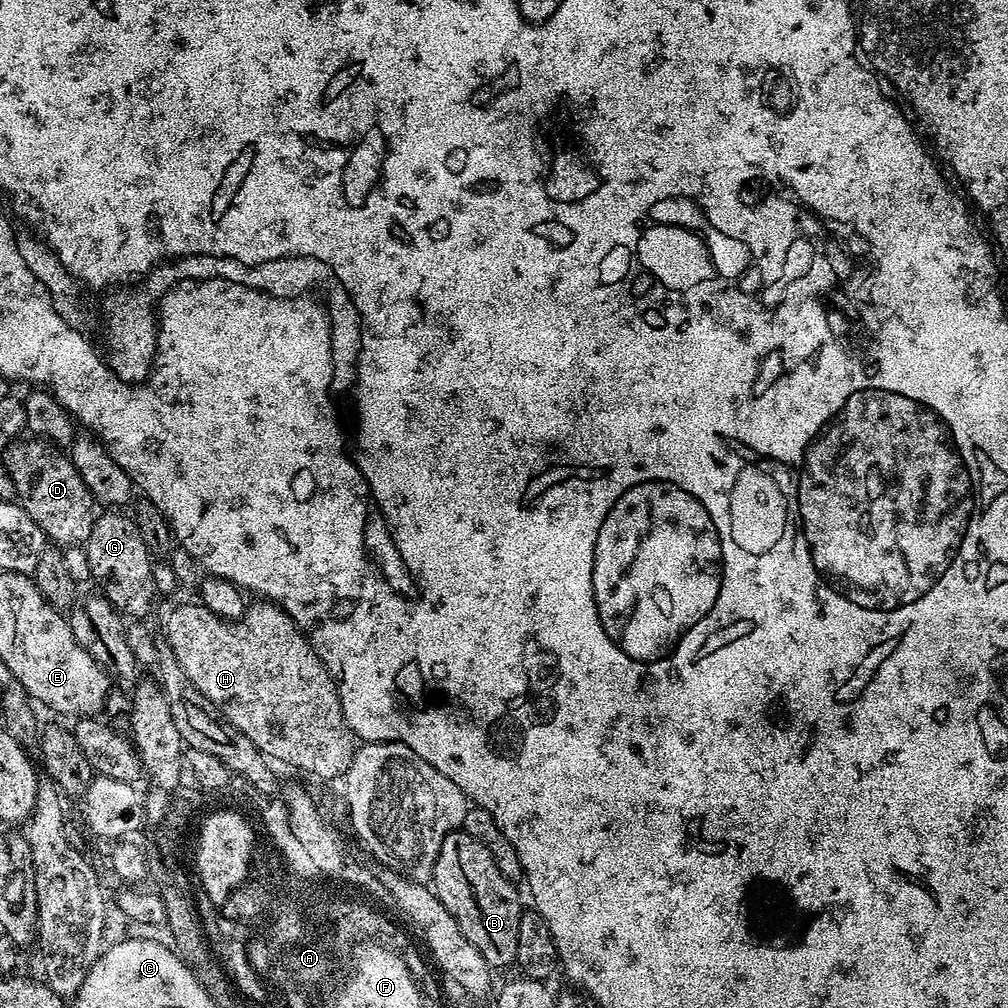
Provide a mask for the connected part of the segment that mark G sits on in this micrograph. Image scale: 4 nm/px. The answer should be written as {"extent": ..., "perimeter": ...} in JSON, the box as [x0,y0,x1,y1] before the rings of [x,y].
{"extent":[86,510,156,618],"perimeter":[[[104,510],[97,515],[94,530],[86,545],[88,568],[100,583],[99,591],[124,618],[144,618],[152,608],[156,576],[152,573],[152,556],[140,528],[120,510]]]}

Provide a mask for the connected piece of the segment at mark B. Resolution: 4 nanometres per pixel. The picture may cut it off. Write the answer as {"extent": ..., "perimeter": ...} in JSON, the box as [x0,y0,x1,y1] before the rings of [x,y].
{"extent":[430,830,522,970],"perimeter":[[[457,830],[442,842],[442,850],[438,850],[438,858],[434,862],[430,881],[432,891],[436,893],[442,906],[446,906],[446,910],[450,910],[450,914],[460,916],[460,910],[456,910],[456,886],[460,890],[468,888],[466,882],[456,880],[456,878],[460,878],[460,872],[462,872],[456,852],[472,852],[472,912],[468,912],[468,920],[470,920],[468,926],[472,930],[470,942],[474,942],[474,946],[478,948],[479,953],[482,954],[491,969],[499,970],[499,968],[506,967],[507,964],[515,965],[518,954],[518,922],[522,911],[521,889],[506,878],[502,878],[498,866],[494,866],[494,858],[490,858],[490,850],[486,850],[486,846],[482,846],[482,842],[470,838],[470,834],[466,834],[462,830]]]}

